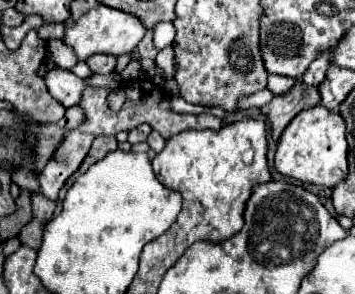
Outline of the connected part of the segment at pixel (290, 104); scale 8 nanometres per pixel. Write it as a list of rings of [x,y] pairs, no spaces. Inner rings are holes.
[[[296,83],[286,95],[274,97],[268,105],[264,105],[260,111],[266,115],[270,129],[272,129],[272,139],[278,141],[280,133],[286,129],[286,125],[304,109],[316,107],[318,101],[318,89],[316,87],[306,87],[302,83]]]

